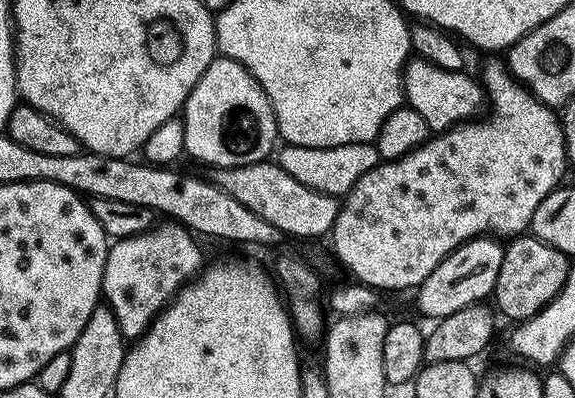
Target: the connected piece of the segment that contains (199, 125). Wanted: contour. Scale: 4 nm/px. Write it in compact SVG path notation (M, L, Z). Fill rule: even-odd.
M221 56L213 61L206 75L202 75L198 87L194 87L182 110L187 156L192 156L200 165L209 165L212 171L250 167L251 164L267 162L278 149L278 145L268 145L268 141L272 141L272 119L275 116L266 91L256 82L254 75L250 75L246 67L234 63L226 56ZM240 89L244 89L244 133L225 132L225 129L236 129L236 125L240 125Z

